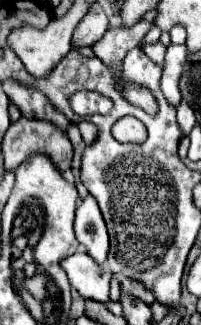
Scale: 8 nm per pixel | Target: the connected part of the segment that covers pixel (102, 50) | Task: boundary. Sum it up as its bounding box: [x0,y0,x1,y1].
[92,19,154,73]

